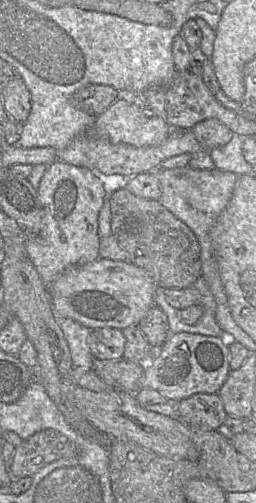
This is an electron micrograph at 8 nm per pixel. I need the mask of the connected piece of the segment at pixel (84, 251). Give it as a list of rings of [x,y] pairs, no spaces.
[[[59,159],[47,166],[38,187],[44,217],[40,233],[27,237],[29,260],[48,288],[68,269],[99,258],[98,215],[106,192],[100,178],[91,170]]]

